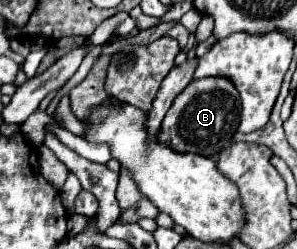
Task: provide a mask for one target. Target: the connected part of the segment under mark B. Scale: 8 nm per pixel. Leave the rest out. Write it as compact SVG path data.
M201 78L193 80L169 108L159 138L167 142L177 152L215 156L219 154L233 138L239 126L241 116L241 98L235 86L227 78Z

